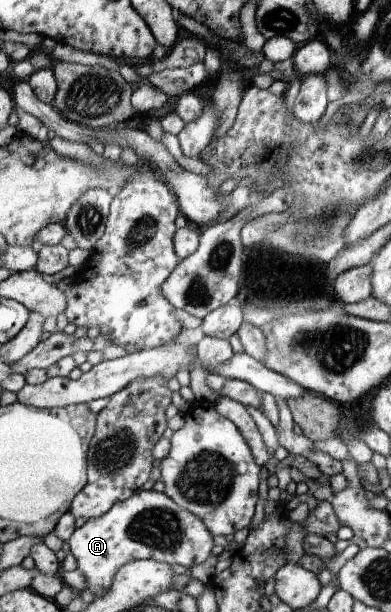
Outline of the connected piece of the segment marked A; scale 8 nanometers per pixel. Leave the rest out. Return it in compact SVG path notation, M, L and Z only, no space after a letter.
M154 489L140 491L132 495L126 501L115 503L106 514L99 518L89 519L82 527L76 528L69 539L70 551L76 558L78 570L86 579L84 590L93 595L107 592L114 581L114 575L120 567L136 560L153 559L170 565L178 564L191 568L200 565L208 559L214 543L212 533L207 525L190 511L180 507L178 503L166 495Z

